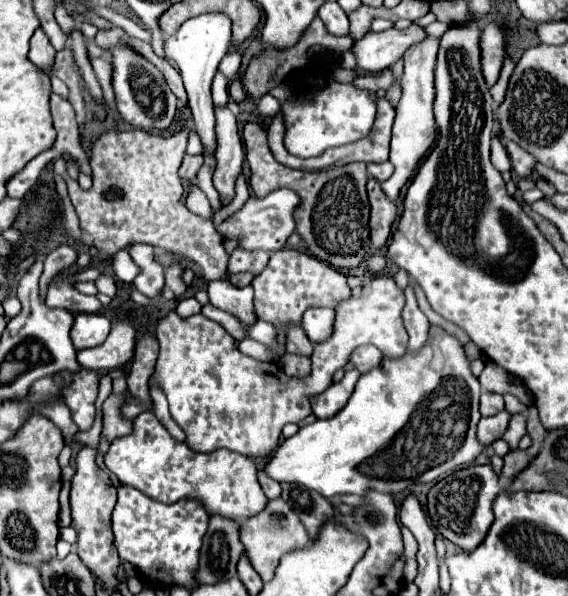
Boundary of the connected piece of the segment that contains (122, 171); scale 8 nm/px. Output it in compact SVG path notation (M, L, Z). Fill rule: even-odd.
M110 131L104 133L94 145L92 145L92 157L90 165L94 171L94 185L92 189L84 191L76 181L66 177L66 163L62 159L54 161L54 171L60 173L66 183L68 183L68 195L70 201L80 217L80 227L88 235L92 235L94 245L100 251L120 251L132 243L148 243L152 247L160 247L166 251L172 251L176 255L182 255L186 259L192 259L200 269L206 281L218 281L218 279L228 279L238 287L250 285L252 277L230 277L226 273L226 263L228 263L228 253L224 251L222 239L216 235L216 229L212 225L212 219L204 219L200 215L194 215L186 209L182 203L182 181L178 177L178 167L182 163L184 151L186 151L186 141L188 141L188 131L180 131L174 137L156 137L144 131Z

